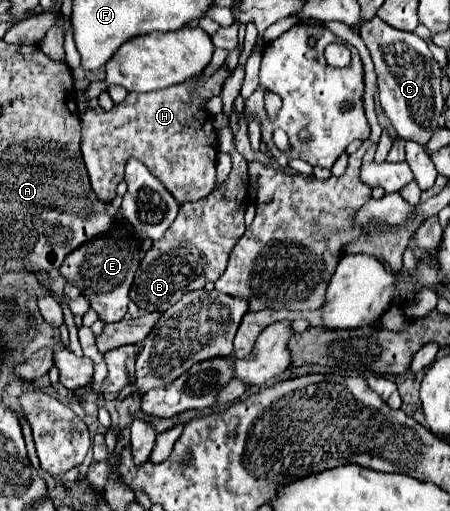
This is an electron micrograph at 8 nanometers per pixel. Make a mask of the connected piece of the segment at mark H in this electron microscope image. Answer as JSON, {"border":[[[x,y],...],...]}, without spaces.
{"border":[[[220,67],[206,81],[192,77],[170,89],[130,93],[122,103],[114,105],[112,111],[92,109],[82,113],[82,157],[98,199],[104,203],[114,199],[118,184],[124,179],[124,165],[130,157],[140,159],[180,205],[186,201],[200,201],[212,193],[218,137],[212,127],[212,115],[202,109],[202,101],[218,95],[228,75],[230,71]]]}

